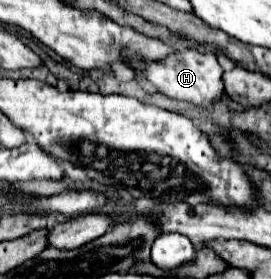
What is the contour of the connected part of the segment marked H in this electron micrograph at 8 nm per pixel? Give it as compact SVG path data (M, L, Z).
M121 49L121 59L125 65L129 65L137 79L145 79L149 83L153 83L163 95L173 97L173 99L181 99L181 101L191 101L195 105L209 105L213 101L217 101L223 93L223 69L217 63L217 57L213 53L203 53L197 49L185 49L185 51L175 51L171 55L167 55L165 59L141 59L139 55L133 55L129 49Z

